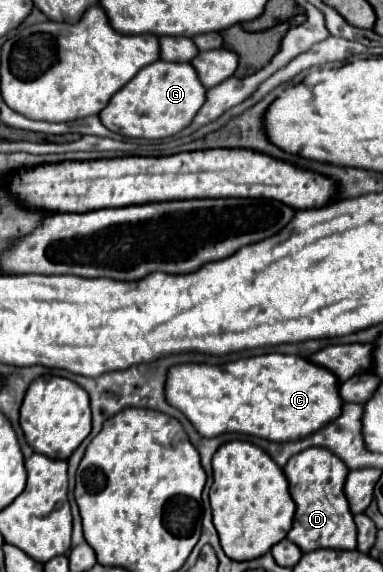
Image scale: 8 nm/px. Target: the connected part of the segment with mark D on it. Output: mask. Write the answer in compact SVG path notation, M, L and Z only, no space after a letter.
M307 448L289 458L283 472L289 482L291 498L297 504L293 528L289 530L287 538L295 542L301 548L301 552L311 552L319 548L355 550L357 530L343 492L343 484L349 474L345 462L333 456L333 452L329 452L327 448Z

